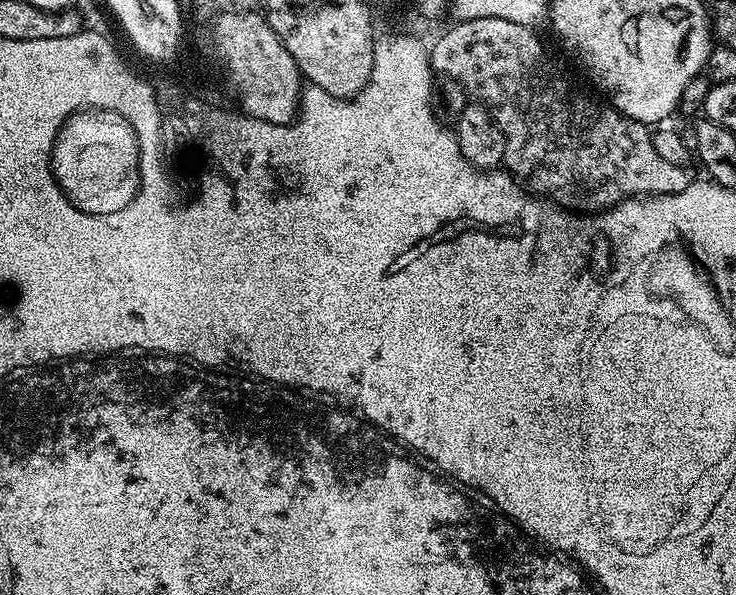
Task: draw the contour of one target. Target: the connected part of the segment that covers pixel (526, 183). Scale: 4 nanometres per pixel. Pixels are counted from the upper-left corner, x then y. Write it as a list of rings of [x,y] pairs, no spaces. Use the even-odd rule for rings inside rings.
[[[474,18],[473,20],[460,20],[456,22],[453,28],[446,29],[433,44],[430,44],[430,59],[433,73],[440,74],[440,72],[448,72],[444,73],[447,79],[456,80],[463,86],[465,92],[475,97],[479,103],[494,110],[500,123],[500,129],[504,135],[504,141],[508,143],[508,149],[504,151],[503,167],[507,169],[529,193],[550,194],[552,203],[560,205],[561,208],[569,209],[577,214],[591,214],[610,209],[616,204],[621,204],[623,200],[669,196],[670,194],[678,194],[682,190],[686,190],[685,184],[664,184],[664,180],[660,180],[660,159],[662,159],[662,157],[658,154],[657,150],[655,150],[654,142],[652,141],[653,133],[650,131],[649,125],[638,122],[637,120],[632,120],[626,114],[622,114],[617,108],[612,107],[611,103],[605,102],[603,99],[600,99],[601,101],[595,100],[590,93],[583,92],[583,90],[580,89],[554,61],[552,61],[552,56],[544,49],[544,44],[540,41],[539,34],[536,33],[536,30],[529,27],[529,25],[510,22],[506,18]]]

